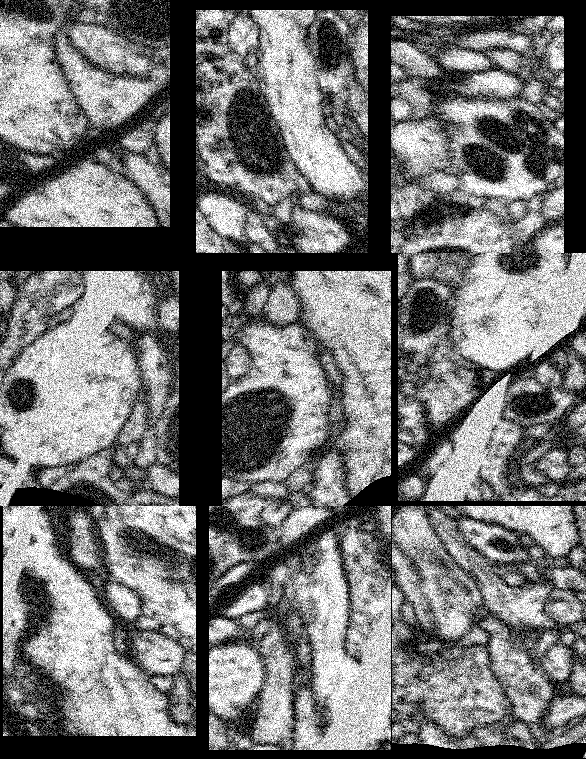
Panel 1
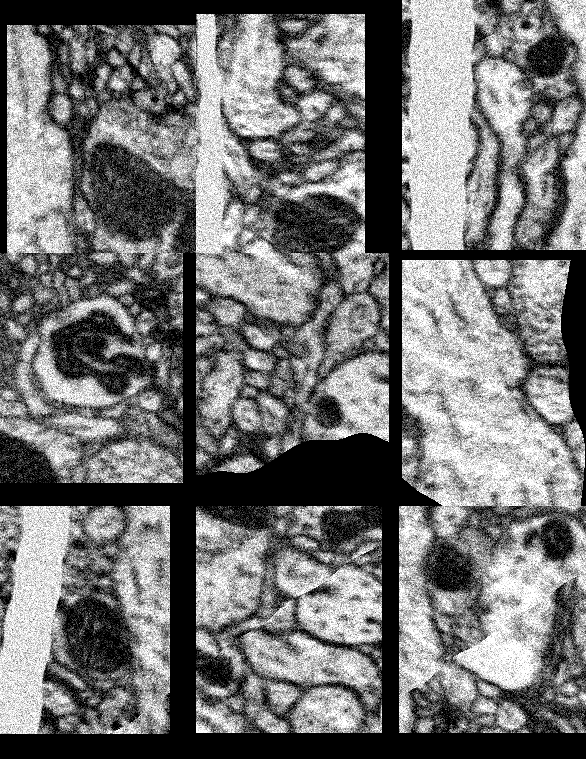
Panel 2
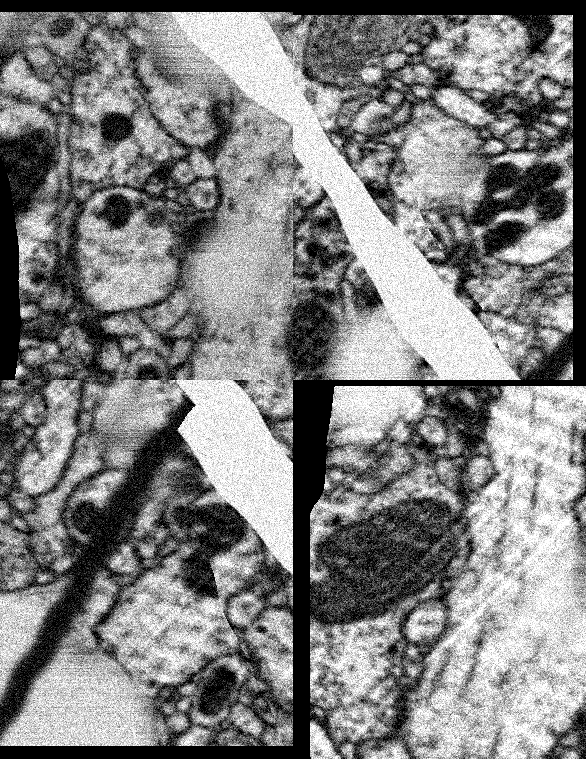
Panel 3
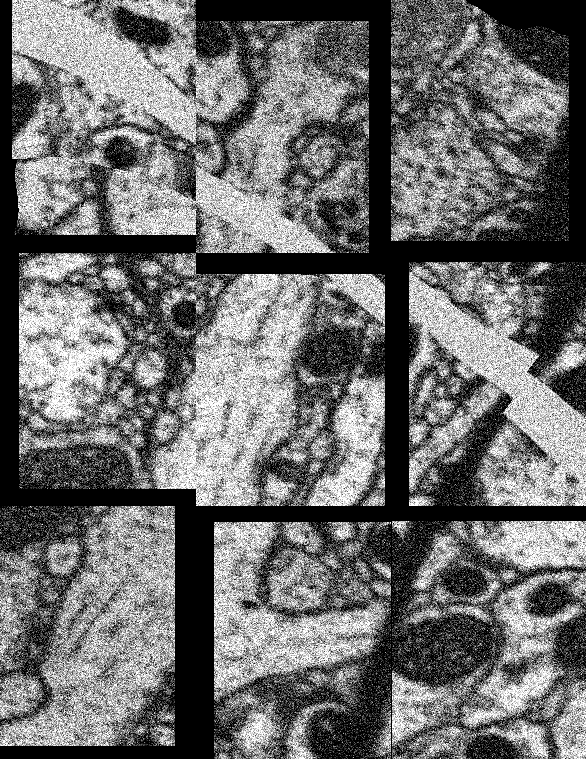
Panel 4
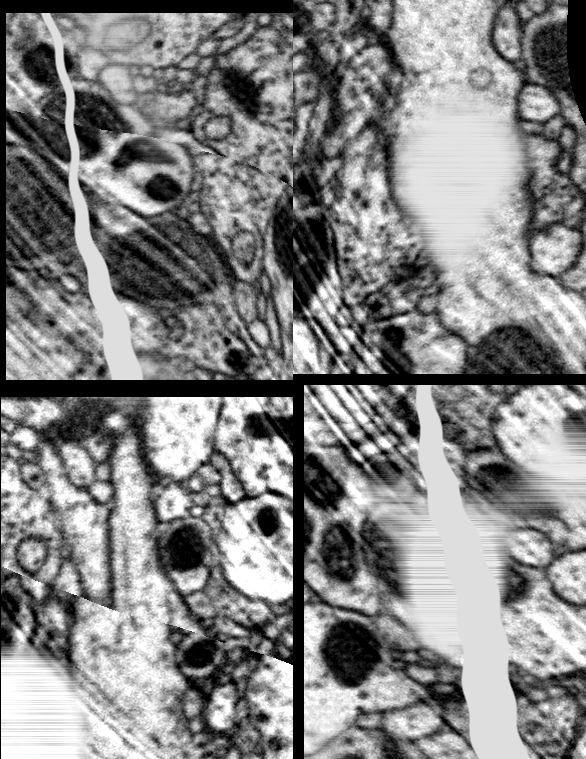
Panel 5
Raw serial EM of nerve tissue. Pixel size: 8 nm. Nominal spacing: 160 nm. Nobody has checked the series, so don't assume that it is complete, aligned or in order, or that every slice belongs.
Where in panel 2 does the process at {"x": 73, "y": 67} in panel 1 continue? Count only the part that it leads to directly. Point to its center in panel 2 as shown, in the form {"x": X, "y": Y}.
{"x": 289, "y": 657}

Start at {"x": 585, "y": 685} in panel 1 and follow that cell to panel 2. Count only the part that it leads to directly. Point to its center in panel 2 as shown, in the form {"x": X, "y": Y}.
{"x": 273, "y": 410}

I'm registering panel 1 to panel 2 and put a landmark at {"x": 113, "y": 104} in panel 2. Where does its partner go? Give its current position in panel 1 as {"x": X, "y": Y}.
{"x": 521, "y": 494}

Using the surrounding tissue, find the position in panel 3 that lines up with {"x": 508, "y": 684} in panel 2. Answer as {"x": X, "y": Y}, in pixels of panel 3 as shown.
{"x": 117, "y": 312}

